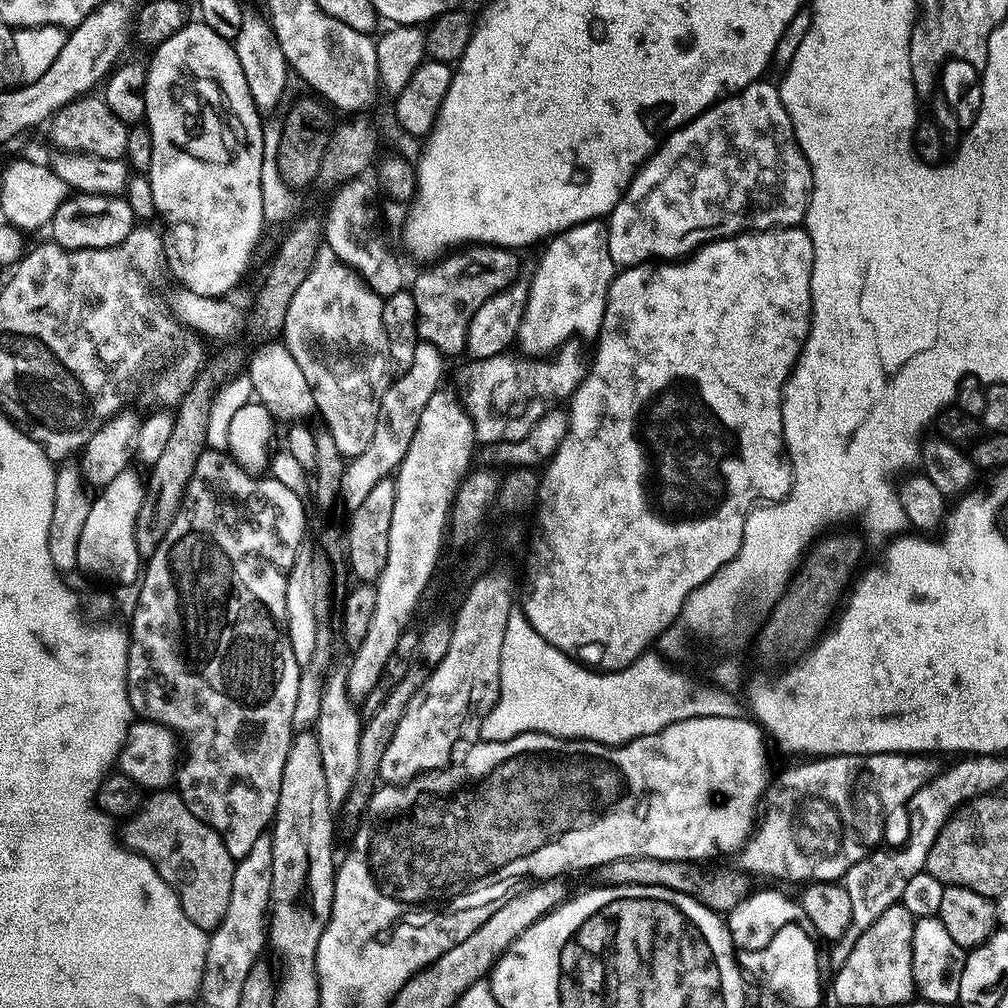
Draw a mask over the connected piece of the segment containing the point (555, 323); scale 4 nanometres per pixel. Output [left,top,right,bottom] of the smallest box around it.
[518,220,618,358]

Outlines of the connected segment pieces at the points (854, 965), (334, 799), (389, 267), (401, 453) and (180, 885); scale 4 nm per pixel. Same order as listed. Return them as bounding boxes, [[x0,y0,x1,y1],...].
[[832,903,917,1006],[314,679,361,805],[322,184,404,299],[340,342,446,506],[122,790,236,932]]

